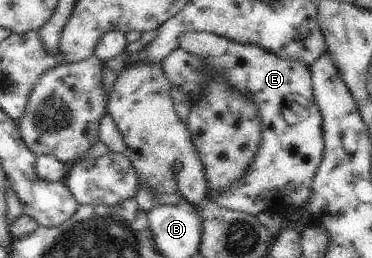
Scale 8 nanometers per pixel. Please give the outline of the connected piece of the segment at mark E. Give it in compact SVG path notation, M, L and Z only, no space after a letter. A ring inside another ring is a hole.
M186 31L184 35L180 35L178 45L184 51L188 51L190 55L198 57L206 65L210 75L222 77L232 89L236 89L238 93L246 95L250 101L256 103L258 115L262 119L262 125L260 125L260 129L262 129L260 151L254 157L254 163L250 165L248 173L238 183L234 183L230 189L226 189L222 193L214 191L206 199L220 205L220 207L246 212L255 216L262 213L262 211L272 212L278 209L284 211L288 207L303 210L312 195L313 177L316 175L316 170L320 167L324 155L322 115L320 115L320 108L316 105L316 99L314 99L311 67L306 67L302 63L302 59L298 59L298 61L280 59L272 51L266 51L258 45L236 43L236 41L218 37L215 33L210 32L196 31L192 33L192 31Z

